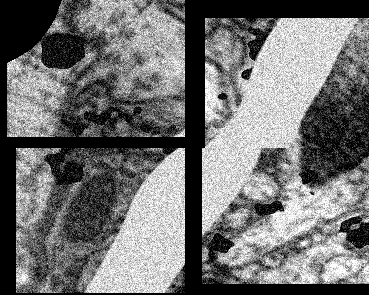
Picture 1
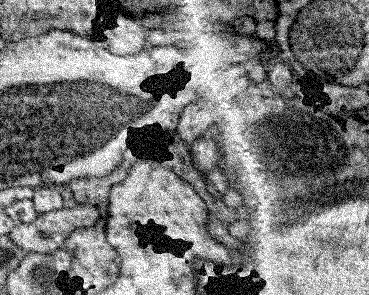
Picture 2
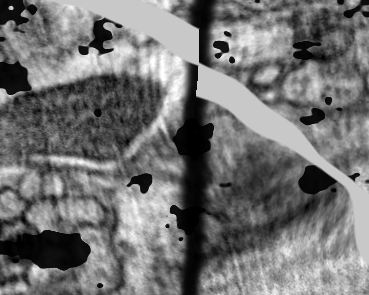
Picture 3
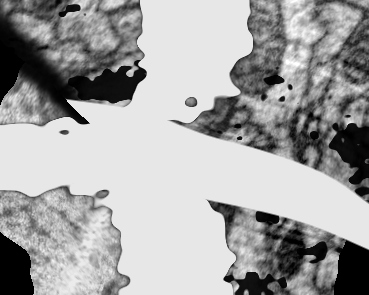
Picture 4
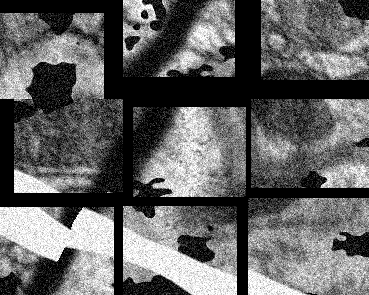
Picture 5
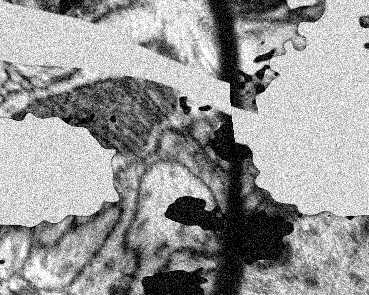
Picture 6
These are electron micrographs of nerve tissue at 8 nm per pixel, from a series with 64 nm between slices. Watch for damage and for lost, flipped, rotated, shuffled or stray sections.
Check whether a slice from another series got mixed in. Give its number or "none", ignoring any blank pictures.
none

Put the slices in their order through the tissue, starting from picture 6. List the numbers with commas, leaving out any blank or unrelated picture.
6, 4, 3, 1, 2, 5

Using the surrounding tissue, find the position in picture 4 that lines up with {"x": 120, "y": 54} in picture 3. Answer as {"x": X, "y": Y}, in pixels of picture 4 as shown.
{"x": 304, "y": 32}

